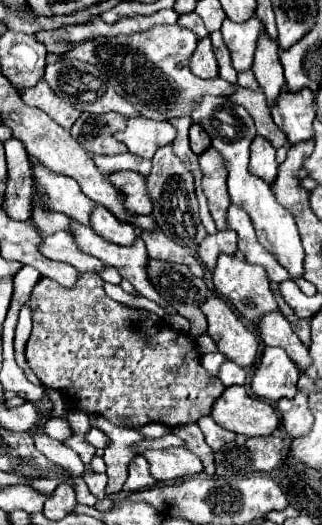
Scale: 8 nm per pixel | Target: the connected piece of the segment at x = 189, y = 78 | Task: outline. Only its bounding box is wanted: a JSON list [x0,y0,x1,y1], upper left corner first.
[53,24,233,120]

